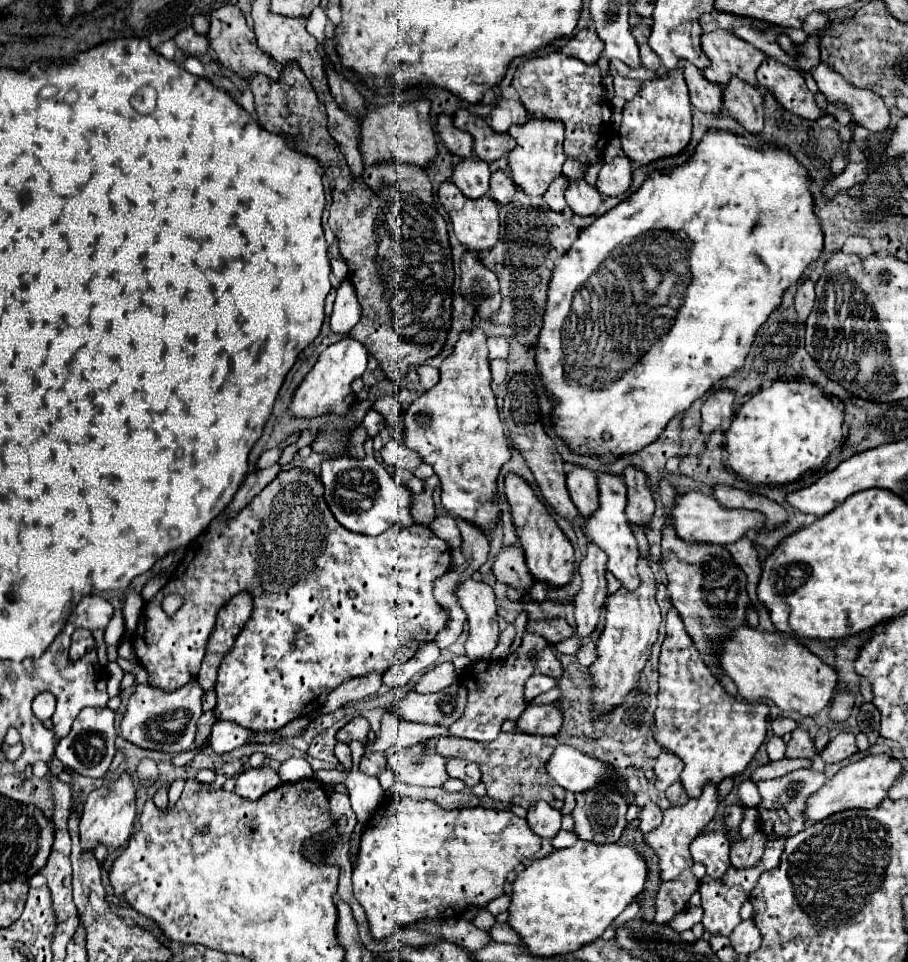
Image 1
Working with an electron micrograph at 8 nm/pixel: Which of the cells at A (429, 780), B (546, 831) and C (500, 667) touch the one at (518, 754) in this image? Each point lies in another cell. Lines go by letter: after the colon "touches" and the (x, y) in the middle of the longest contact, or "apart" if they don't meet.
A: touches (439, 753)
B: touches (546, 803)
C: touches (473, 739)

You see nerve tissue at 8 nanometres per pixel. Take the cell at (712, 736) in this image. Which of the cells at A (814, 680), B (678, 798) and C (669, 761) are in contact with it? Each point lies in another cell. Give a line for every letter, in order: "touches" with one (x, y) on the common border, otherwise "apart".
A: touches (751, 701)
B: touches (683, 789)
C: touches (678, 759)

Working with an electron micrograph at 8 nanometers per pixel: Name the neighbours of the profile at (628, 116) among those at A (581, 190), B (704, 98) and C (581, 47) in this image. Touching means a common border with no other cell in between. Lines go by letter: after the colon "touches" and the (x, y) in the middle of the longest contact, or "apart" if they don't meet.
A: apart
B: touches (686, 85)
C: apart

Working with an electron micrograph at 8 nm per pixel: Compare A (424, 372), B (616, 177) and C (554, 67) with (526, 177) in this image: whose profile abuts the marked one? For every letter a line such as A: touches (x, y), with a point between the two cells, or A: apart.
A: apart
B: apart
C: touches (563, 126)

